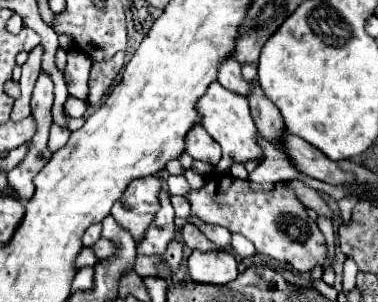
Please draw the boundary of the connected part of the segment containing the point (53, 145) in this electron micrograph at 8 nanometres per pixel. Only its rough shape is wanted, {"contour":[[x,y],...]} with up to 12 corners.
{"contour":[[53,123],[48,148],[52,153],[62,148],[71,132]]}

